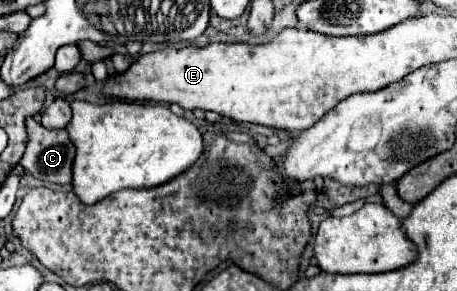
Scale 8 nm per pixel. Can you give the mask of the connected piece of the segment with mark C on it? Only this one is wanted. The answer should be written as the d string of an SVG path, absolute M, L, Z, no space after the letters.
M33 117L27 119L27 149L19 165L35 179L51 183L71 183L75 145L67 135L67 129L49 131Z

